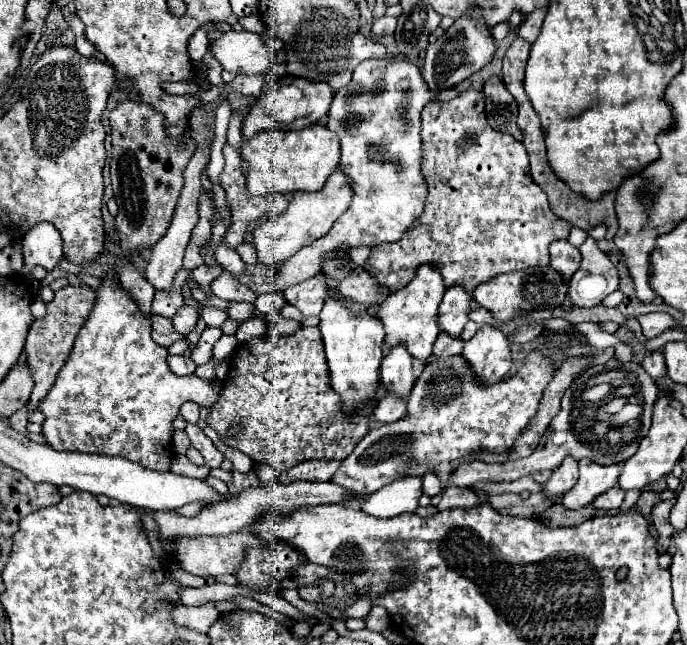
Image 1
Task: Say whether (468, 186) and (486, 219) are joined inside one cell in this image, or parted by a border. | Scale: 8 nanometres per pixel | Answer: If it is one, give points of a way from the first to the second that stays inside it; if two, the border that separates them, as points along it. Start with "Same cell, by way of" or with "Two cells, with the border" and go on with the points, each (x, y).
Same cell, by way of (469, 201)

